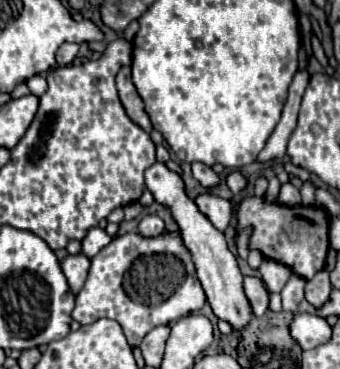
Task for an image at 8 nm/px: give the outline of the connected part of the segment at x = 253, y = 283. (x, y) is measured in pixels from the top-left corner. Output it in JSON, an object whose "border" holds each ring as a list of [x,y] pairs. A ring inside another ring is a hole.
{"border":[[[245,276],[243,286],[245,286],[245,296],[247,296],[249,304],[251,304],[253,316],[263,316],[267,306],[269,306],[269,292],[267,292],[267,288],[255,276]]]}

